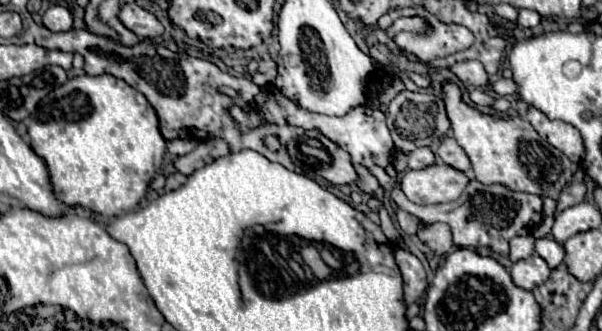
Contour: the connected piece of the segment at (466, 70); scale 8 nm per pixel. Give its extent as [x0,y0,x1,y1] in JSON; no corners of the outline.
[451,60,489,88]

